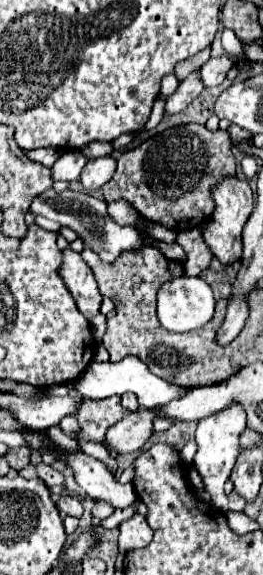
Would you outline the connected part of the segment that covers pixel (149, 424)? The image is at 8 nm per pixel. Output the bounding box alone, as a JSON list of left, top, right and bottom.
[105,409,157,455]

